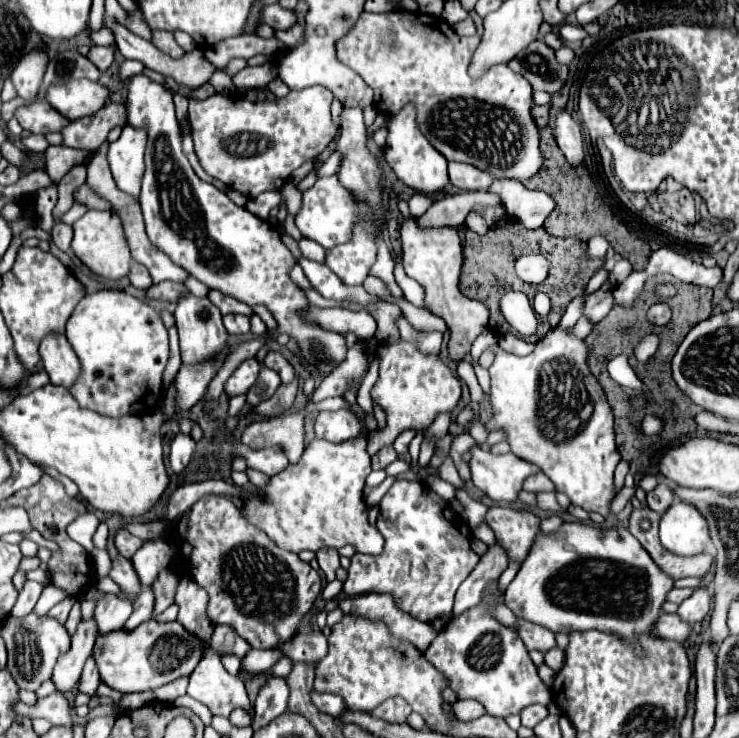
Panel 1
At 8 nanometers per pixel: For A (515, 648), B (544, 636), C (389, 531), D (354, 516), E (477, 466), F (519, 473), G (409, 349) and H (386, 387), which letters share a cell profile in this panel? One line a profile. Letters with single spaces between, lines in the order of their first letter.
A
B
C
D
E F
G H

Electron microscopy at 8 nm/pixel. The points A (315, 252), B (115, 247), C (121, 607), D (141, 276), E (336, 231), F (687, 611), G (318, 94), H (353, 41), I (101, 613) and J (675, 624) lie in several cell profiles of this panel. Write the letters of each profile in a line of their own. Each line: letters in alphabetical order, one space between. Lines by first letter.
A
B
C I
D
E
F
G
H
J

